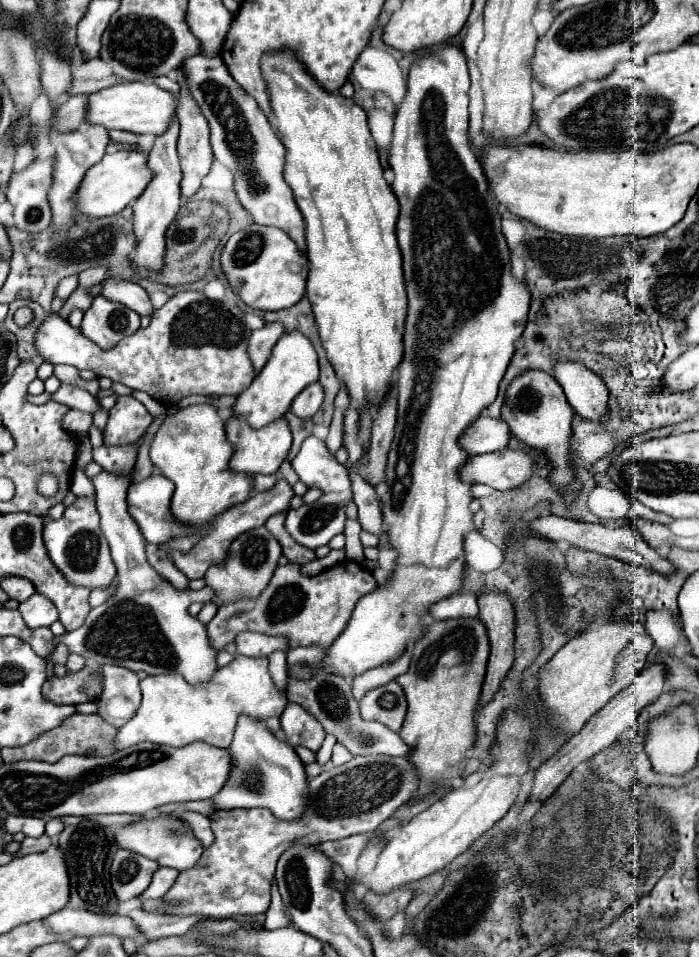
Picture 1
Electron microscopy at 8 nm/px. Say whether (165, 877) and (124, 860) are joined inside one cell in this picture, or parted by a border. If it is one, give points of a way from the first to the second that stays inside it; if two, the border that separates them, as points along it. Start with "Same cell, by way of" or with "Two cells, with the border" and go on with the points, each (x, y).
Two cells, with the border (138, 897), (140, 896), (140, 894), (142, 894), (142, 892), (144, 892), (144, 890), (147, 890), (150, 887), (153, 875), (161, 867)

